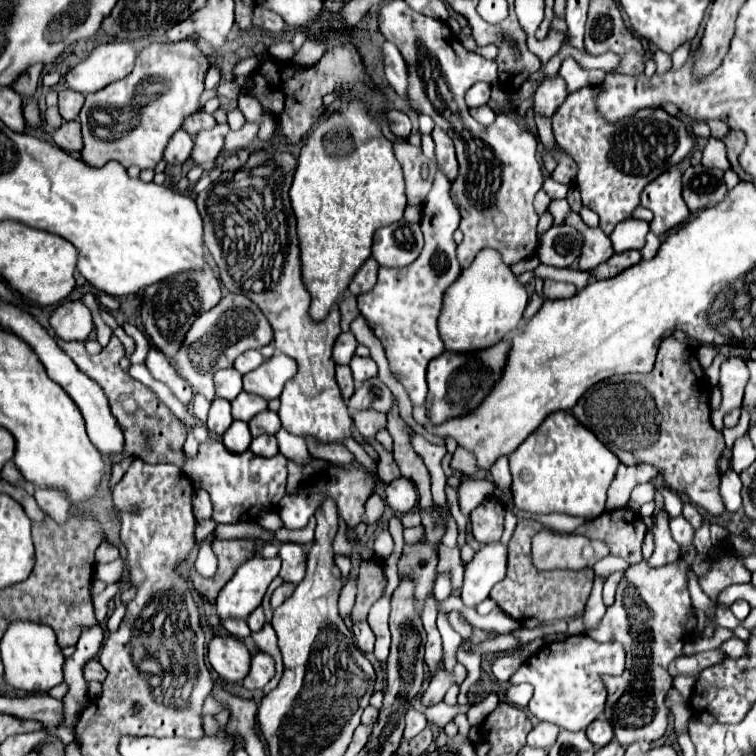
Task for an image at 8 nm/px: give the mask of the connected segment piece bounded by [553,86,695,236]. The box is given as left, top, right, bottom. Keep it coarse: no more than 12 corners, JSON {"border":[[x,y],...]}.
{"border":[[595,88],[553,114],[583,206],[607,236],[645,184],[691,154],[663,108],[615,124]]}

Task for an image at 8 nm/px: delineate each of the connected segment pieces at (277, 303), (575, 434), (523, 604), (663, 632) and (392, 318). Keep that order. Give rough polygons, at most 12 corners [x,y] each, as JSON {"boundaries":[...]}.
{"boundaries":[[[263,148],[197,194],[221,282],[299,364],[281,424],[351,438],[331,348],[339,304],[309,316],[289,188]],[[565,410],[513,454],[519,510],[599,516],[619,458]],[[519,520],[507,576],[491,590],[517,622],[581,616],[595,574],[553,570],[543,582],[531,538]],[[629,566],[587,632],[621,642],[605,680],[621,746],[667,730],[667,668],[691,638],[689,568]],[[437,168],[421,214],[425,246],[405,268],[379,268],[357,296],[391,376],[425,406],[427,364],[461,274],[461,216]]]}

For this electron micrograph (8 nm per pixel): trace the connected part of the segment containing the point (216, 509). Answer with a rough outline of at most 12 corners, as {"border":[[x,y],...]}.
{"border":[[229,452],[185,458],[217,524],[255,522],[285,494],[287,458]]}

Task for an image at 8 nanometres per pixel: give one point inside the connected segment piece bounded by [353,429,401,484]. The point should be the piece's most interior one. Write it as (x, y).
(389, 471)

